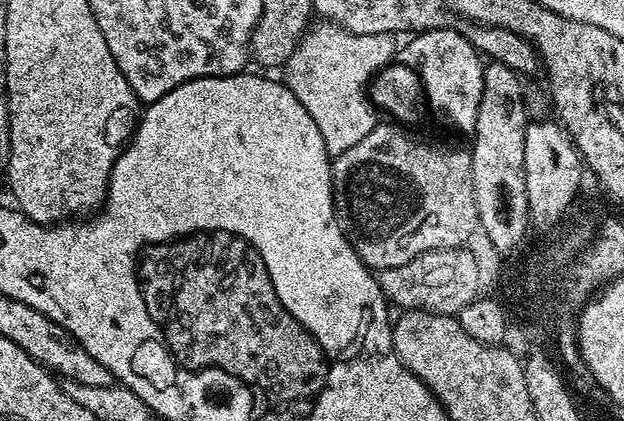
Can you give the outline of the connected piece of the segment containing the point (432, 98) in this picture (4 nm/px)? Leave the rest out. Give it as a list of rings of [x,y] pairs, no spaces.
[[[437,27],[417,32],[409,36],[405,45],[401,44],[398,49],[398,61],[410,66],[421,77],[424,84],[424,96],[427,104],[432,105],[444,117],[449,117],[462,132],[467,135],[475,134],[476,120],[478,119],[478,103],[482,99],[482,87],[484,86],[485,62],[481,54],[476,52],[476,48],[469,43],[467,37],[459,28],[448,29],[449,27]]]

